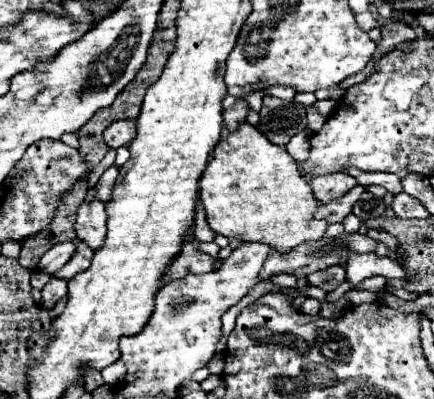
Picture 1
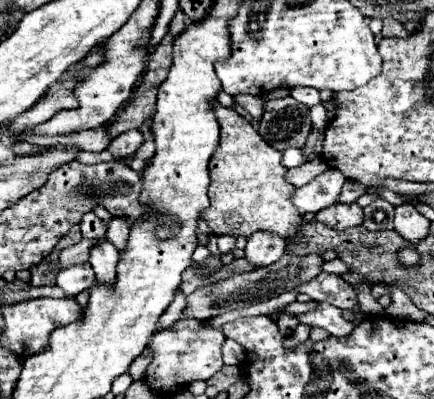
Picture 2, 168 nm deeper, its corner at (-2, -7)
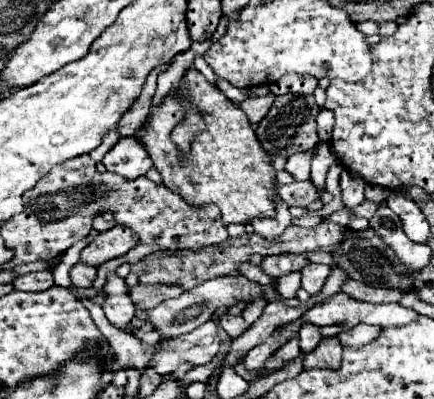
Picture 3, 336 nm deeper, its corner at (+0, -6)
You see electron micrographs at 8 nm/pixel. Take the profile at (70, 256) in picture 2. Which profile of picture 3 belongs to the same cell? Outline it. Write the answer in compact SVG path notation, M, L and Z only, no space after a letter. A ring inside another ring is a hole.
M114 225L112 229L100 233L88 247L82 249L80 261L98 267L104 261L126 255L132 247L136 247L136 243L134 235L130 235L130 229L126 225Z

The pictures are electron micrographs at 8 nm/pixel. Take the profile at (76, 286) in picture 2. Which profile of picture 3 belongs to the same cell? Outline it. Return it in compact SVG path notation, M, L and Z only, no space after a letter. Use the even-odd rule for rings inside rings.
M76 263L76 265L70 269L70 279L72 279L72 285L74 285L74 287L90 287L92 281L96 279L96 267Z

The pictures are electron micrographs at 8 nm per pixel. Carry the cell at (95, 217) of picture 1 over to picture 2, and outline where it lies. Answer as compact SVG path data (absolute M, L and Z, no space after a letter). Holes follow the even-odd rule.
M102 240L98 246L92 248L90 264L96 272L98 284L112 286L116 282L116 264L118 264L118 260L120 260L120 254L114 248L114 244L108 242L108 240Z

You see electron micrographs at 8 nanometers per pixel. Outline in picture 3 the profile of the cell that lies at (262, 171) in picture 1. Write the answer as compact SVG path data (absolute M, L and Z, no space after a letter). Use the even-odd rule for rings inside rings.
M196 69L186 71L178 89L184 95L192 95L192 103L206 119L206 131L192 143L190 159L180 163L178 149L170 139L170 131L176 123L180 123L184 107L174 95L170 95L162 101L158 111L148 117L140 137L154 161L154 167L162 175L162 183L170 191L178 193L190 207L202 209L208 203L216 205L224 225L250 223L254 217L274 217L276 207L272 195L278 191L276 169L272 167L270 153L266 153L258 143L246 113L230 103L230 99L222 95L218 87L210 85L206 77Z

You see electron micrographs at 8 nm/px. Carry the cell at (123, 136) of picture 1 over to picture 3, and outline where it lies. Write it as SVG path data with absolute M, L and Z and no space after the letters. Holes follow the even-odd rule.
M122 137L102 159L108 171L118 173L128 179L136 179L138 175L144 175L152 167L152 159L142 145L142 141L132 137Z

